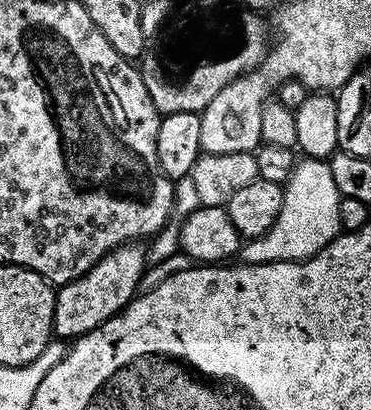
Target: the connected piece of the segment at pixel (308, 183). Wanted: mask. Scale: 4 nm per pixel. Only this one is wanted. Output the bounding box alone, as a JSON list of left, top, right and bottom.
[242,158,342,263]

